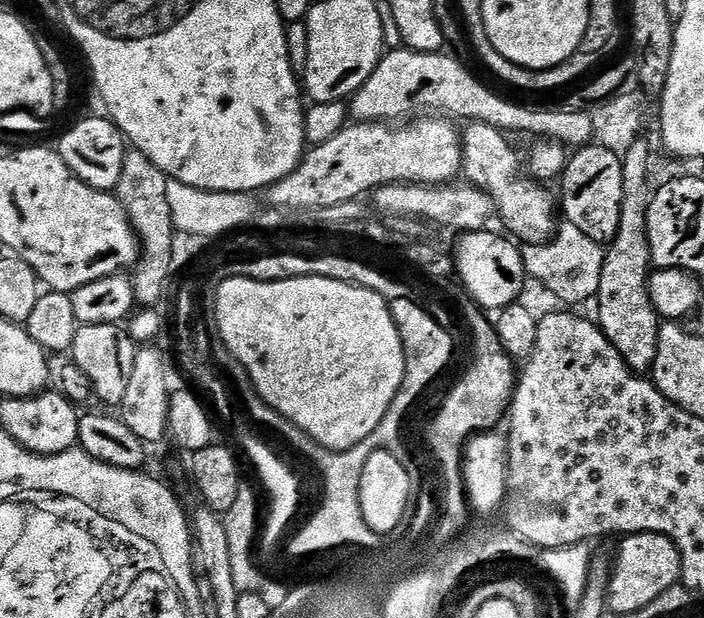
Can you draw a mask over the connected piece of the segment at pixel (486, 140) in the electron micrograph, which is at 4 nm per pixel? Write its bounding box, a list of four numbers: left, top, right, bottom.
[462,122,557,244]

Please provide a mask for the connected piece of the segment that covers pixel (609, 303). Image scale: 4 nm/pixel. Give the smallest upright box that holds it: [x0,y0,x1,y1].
[594,138,662,374]

